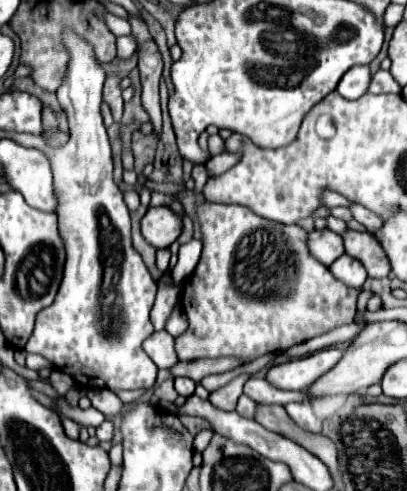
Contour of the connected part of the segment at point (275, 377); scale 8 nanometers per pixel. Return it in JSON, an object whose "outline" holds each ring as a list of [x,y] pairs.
{"outline":[[[326,348],[304,358],[296,358],[266,372],[266,380],[280,390],[306,390],[316,378],[328,372],[342,358],[340,348]]]}

